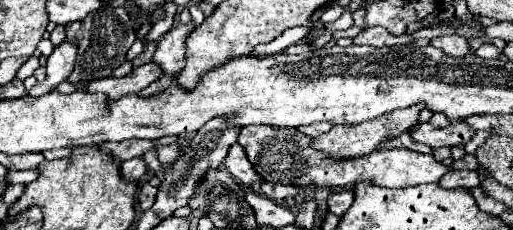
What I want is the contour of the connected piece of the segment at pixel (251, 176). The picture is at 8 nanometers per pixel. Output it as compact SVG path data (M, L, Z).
M233 143L227 157L225 157L225 169L237 177L245 187L253 187L255 183L265 183L257 171L253 171L253 165L249 163L245 151L239 147L239 143Z

